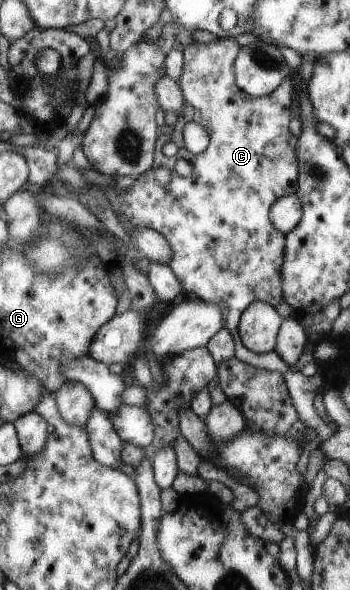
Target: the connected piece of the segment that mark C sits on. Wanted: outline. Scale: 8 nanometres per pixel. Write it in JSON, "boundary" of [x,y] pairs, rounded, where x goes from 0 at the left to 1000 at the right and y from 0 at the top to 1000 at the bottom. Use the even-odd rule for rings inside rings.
{"boundary":[[[611,64],[603,73],[549,71],[520,85],[520,124],[509,131],[509,146],[526,164],[523,183],[506,192],[509,202],[483,229],[509,256],[494,266],[471,266],[457,253],[440,253],[440,278],[360,317],[346,329],[329,315],[294,319],[303,339],[320,349],[323,361],[349,364],[349,371],[374,381],[417,385],[446,392],[480,412],[486,432],[483,453],[517,476],[523,502],[551,502],[600,517],[623,517],[634,531],[634,556],[646,558],[669,578],[666,605],[717,622],[806,634],[826,629],[826,620],[783,595],[731,600],[691,585],[677,564],[677,546],[689,534],[731,508],[754,510],[789,520],[806,510],[806,442],[814,432],[814,398],[800,395],[771,373],[769,361],[783,342],[811,331],[843,327],[851,307],[851,280],[840,263],[846,232],[823,222],[823,202],[811,198],[811,181],[829,178],[829,134],[803,141],[791,153],[760,163],[706,163],[677,147],[663,134],[669,100],[686,78],[671,64]],[[531,208],[569,210],[597,234],[586,256],[540,259],[526,251],[520,222]],[[509,269],[543,276],[549,290],[531,300],[509,298],[497,278]],[[463,283],[480,288],[486,307],[466,314],[440,302],[440,288]]]}

